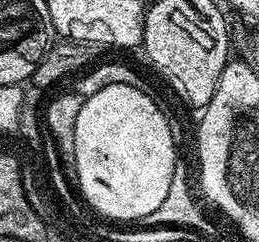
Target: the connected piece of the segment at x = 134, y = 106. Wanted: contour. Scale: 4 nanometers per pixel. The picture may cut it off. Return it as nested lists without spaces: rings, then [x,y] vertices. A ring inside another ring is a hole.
[[[107,86],[98,93],[86,95],[81,108],[76,109],[75,159],[79,166],[79,180],[85,183],[87,199],[93,200],[104,212],[109,212],[109,216],[124,216],[128,222],[137,222],[143,210],[159,210],[161,198],[171,187],[179,161],[173,128],[161,113],[160,106],[148,94],[146,89],[135,86]]]

